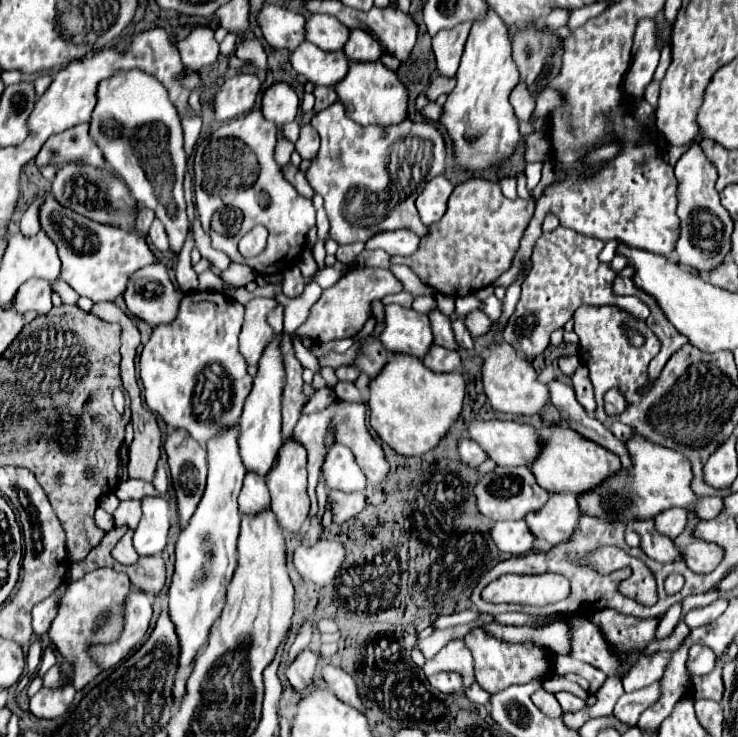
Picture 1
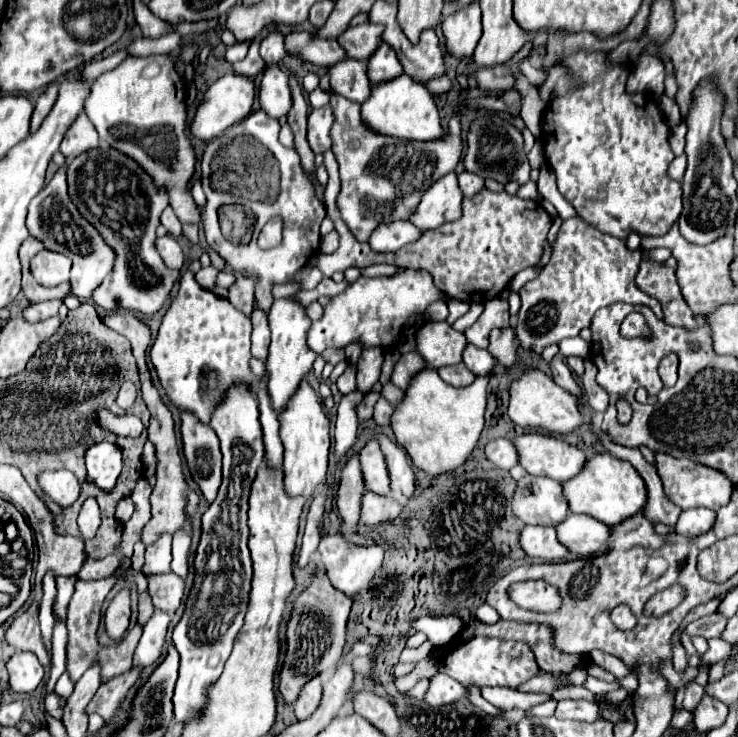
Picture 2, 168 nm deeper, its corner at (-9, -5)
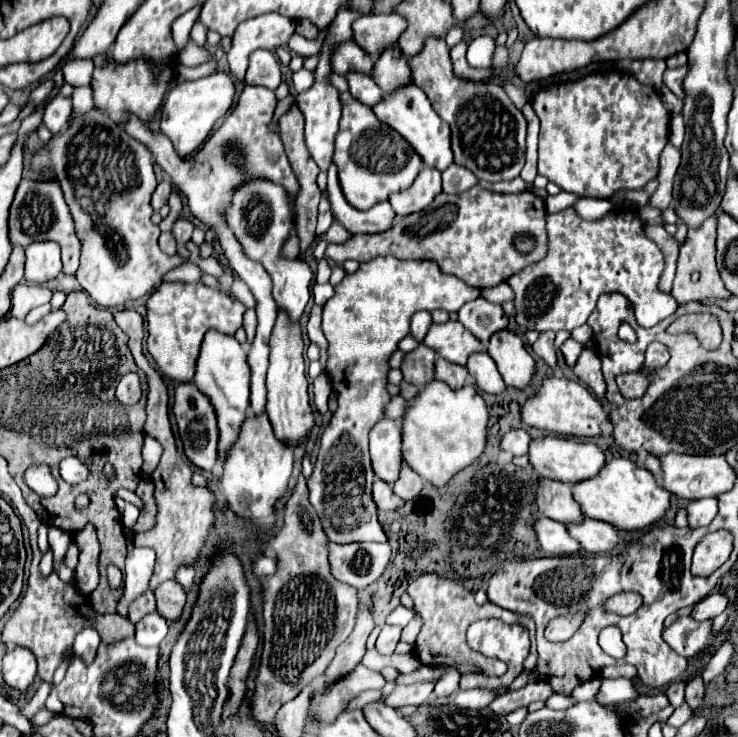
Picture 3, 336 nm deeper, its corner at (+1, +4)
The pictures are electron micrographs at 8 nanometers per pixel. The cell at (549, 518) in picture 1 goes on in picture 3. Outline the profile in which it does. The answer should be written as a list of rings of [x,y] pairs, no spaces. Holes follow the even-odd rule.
[[[584,519],[584,523],[568,523],[568,533],[576,537],[580,547],[590,555],[608,553],[618,543],[618,533],[612,525],[596,519]]]

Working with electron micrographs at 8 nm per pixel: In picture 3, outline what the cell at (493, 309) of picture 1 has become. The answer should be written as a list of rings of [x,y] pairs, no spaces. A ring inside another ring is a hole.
[[[482,297],[460,307],[458,321],[468,331],[472,331],[472,335],[476,335],[476,339],[480,339],[482,343],[488,343],[490,333],[496,333],[498,329],[504,329],[508,325],[508,317],[504,315],[502,307]]]

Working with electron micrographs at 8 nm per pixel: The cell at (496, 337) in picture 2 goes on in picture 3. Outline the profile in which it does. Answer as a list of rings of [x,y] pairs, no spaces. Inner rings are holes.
[[[508,329],[496,331],[488,343],[488,355],[498,365],[498,371],[506,385],[526,387],[534,375],[534,359],[524,349],[524,343],[518,335]]]

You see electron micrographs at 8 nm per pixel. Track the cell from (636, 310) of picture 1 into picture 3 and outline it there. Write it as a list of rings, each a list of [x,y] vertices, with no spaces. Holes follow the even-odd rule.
[[[572,207],[548,215],[548,253],[542,261],[528,265],[526,269],[518,271],[512,275],[506,283],[514,291],[514,319],[516,325],[530,331],[536,329],[538,333],[544,331],[572,331],[578,325],[584,325],[588,315],[594,311],[596,301],[602,293],[622,293],[626,295],[634,307],[636,307],[636,317],[642,321],[642,327],[652,327],[660,323],[662,319],[670,317],[672,311],[676,311],[678,303],[674,301],[672,295],[666,295],[658,289],[658,279],[664,269],[664,255],[652,243],[642,229],[642,221],[638,219],[638,213],[634,211],[616,211],[600,221],[584,221],[576,215]]]

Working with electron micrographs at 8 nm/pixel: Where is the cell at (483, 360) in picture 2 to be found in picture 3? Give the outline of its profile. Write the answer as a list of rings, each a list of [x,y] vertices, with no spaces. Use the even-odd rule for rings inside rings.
[[[488,353],[470,355],[466,367],[470,375],[476,379],[476,385],[486,393],[500,393],[504,389],[504,381],[496,369],[496,363]]]

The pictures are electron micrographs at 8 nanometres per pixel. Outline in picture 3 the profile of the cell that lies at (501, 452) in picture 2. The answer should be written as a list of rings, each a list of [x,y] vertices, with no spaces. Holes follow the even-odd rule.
[[[512,429],[500,439],[500,449],[510,451],[512,455],[526,455],[528,443],[530,443],[530,435],[524,429]]]

